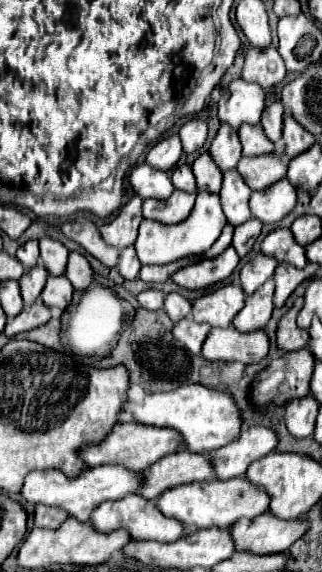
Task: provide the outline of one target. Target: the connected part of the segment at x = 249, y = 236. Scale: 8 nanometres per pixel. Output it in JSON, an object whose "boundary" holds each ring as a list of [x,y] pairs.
{"boundary":[[[250,219],[250,221],[246,221],[246,223],[242,223],[242,225],[236,227],[232,245],[236,247],[236,251],[238,251],[240,257],[244,257],[246,253],[250,253],[250,249],[256,243],[260,231],[262,231],[262,223],[258,223],[258,219]]]}

